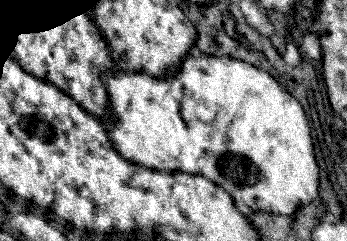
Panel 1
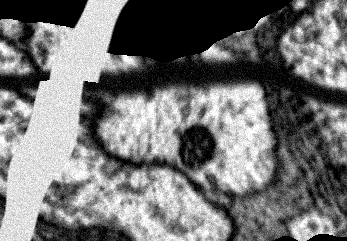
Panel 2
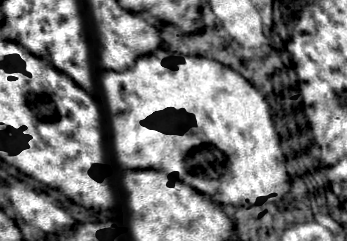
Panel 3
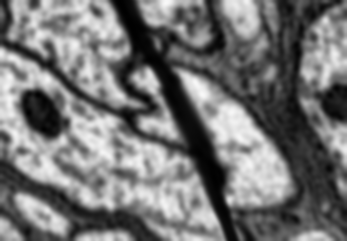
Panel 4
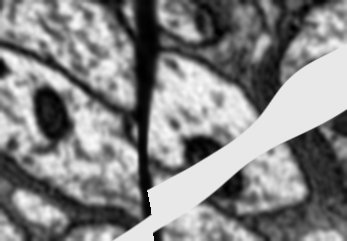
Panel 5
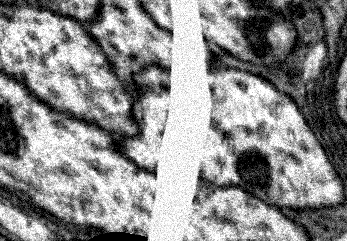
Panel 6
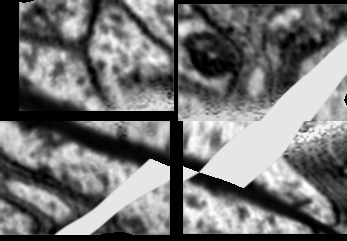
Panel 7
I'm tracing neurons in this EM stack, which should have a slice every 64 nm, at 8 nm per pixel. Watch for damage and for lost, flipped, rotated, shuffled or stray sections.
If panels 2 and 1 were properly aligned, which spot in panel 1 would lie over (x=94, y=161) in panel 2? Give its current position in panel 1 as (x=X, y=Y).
(x=124, y=169)

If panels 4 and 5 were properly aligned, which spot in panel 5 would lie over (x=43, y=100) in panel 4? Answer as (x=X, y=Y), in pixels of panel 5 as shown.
(x=51, y=95)

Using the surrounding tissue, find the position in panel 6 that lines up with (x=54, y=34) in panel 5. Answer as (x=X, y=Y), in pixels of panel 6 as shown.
(x=29, y=47)

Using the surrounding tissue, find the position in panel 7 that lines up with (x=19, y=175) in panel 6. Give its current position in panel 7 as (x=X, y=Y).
(x=29, y=147)

